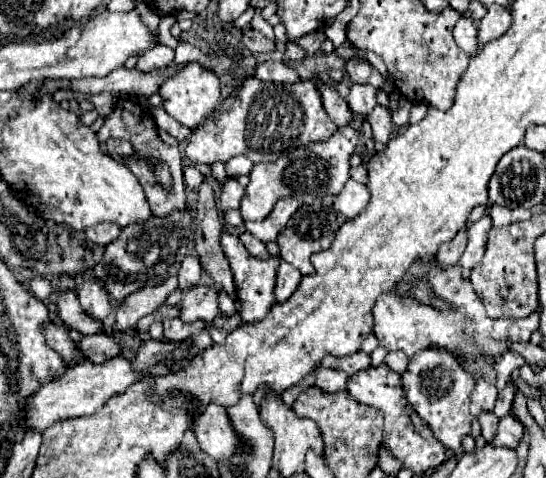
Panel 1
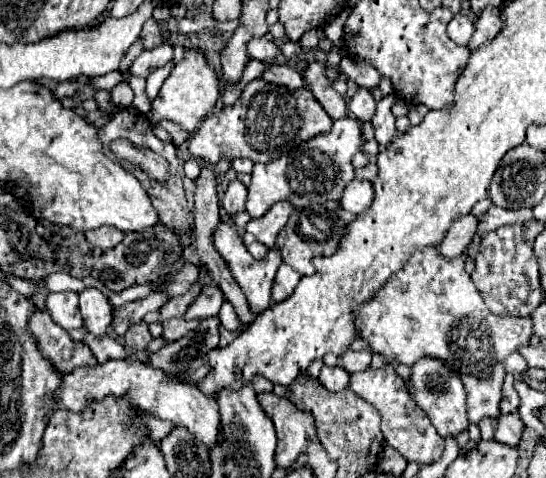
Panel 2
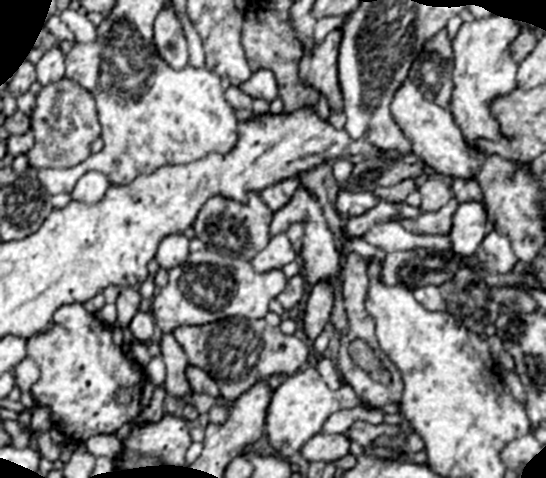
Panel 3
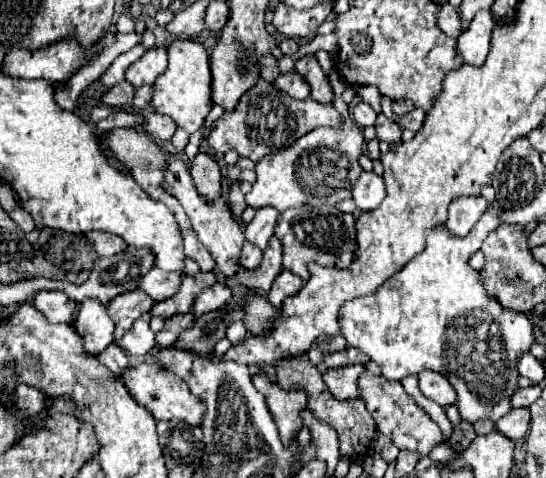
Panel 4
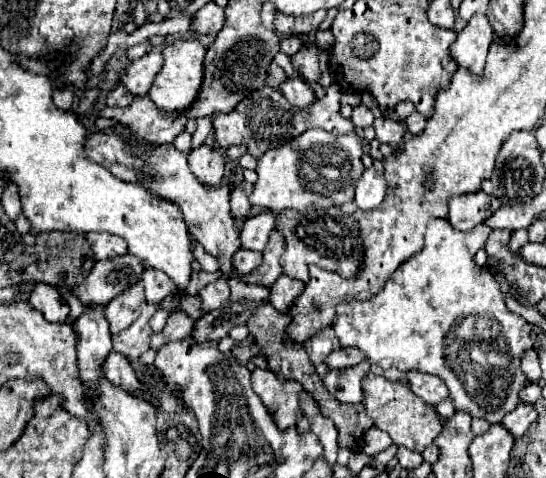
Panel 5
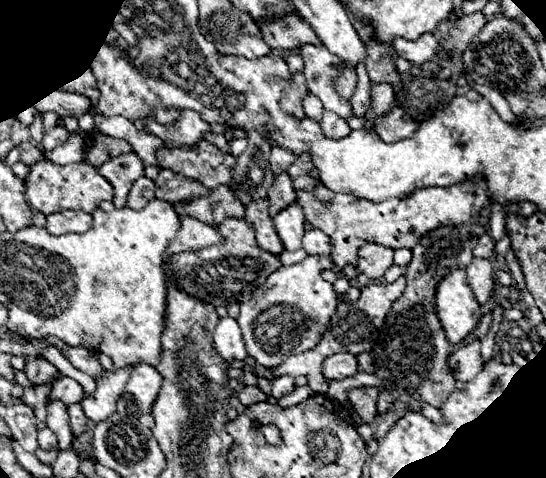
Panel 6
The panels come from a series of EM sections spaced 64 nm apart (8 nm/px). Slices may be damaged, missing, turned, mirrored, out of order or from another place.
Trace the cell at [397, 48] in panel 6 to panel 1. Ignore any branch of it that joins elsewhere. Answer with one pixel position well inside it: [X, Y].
[68, 306]

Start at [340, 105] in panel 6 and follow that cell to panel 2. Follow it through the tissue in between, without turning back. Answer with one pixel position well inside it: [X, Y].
[138, 338]

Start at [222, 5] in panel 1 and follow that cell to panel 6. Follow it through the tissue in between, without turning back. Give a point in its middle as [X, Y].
[464, 364]

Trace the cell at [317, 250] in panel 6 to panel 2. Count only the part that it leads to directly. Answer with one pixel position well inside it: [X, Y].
[234, 199]

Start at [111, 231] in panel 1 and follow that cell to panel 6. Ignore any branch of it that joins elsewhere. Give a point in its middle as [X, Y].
[392, 127]

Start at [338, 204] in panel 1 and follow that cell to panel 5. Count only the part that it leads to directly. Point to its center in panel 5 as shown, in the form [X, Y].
[370, 192]

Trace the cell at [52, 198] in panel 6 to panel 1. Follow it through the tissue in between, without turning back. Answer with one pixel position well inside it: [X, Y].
[407, 435]

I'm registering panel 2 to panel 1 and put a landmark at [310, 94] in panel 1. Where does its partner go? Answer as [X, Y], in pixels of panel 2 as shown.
[310, 94]

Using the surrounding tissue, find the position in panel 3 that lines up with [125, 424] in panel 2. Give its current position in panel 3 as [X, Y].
[477, 119]

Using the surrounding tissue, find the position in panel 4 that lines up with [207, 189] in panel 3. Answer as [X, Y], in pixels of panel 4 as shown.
[352, 262]

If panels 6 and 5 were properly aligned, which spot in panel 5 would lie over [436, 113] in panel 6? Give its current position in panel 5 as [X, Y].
[67, 233]

